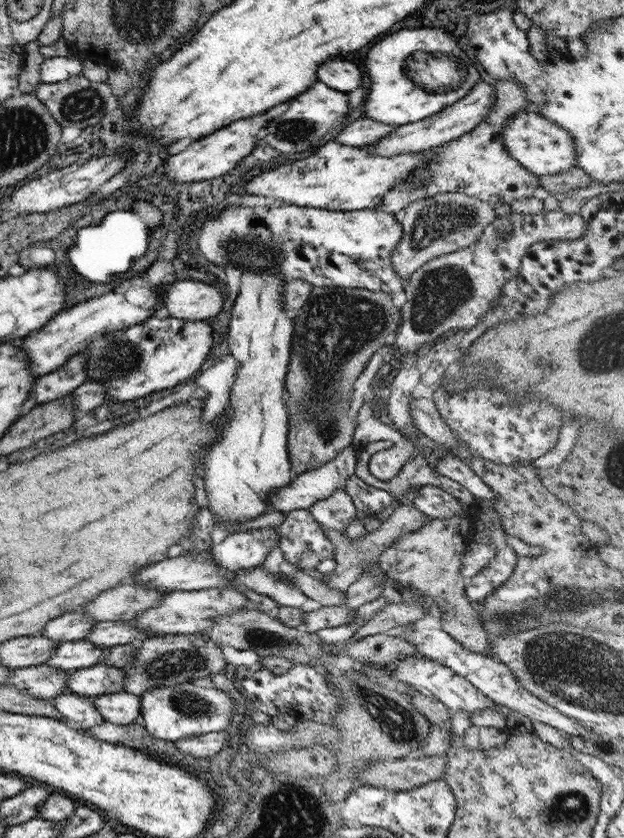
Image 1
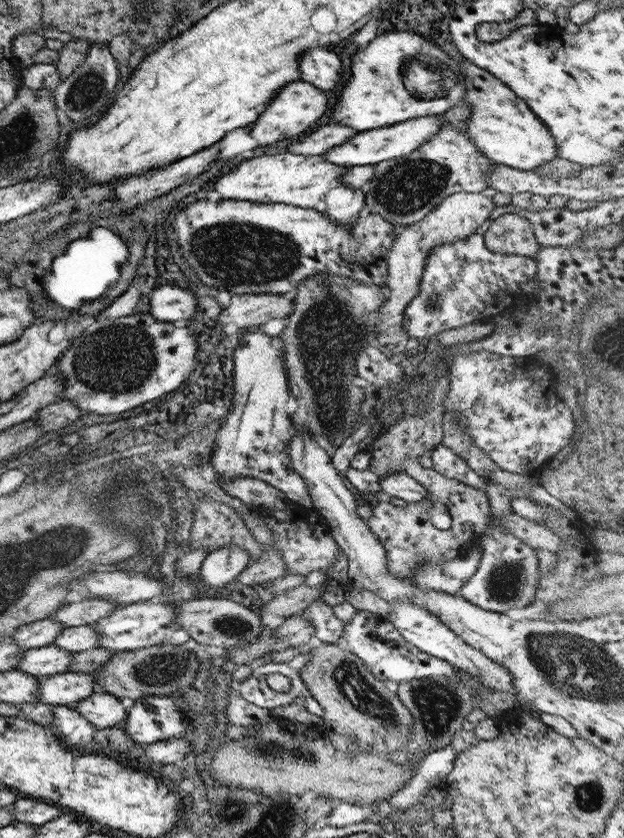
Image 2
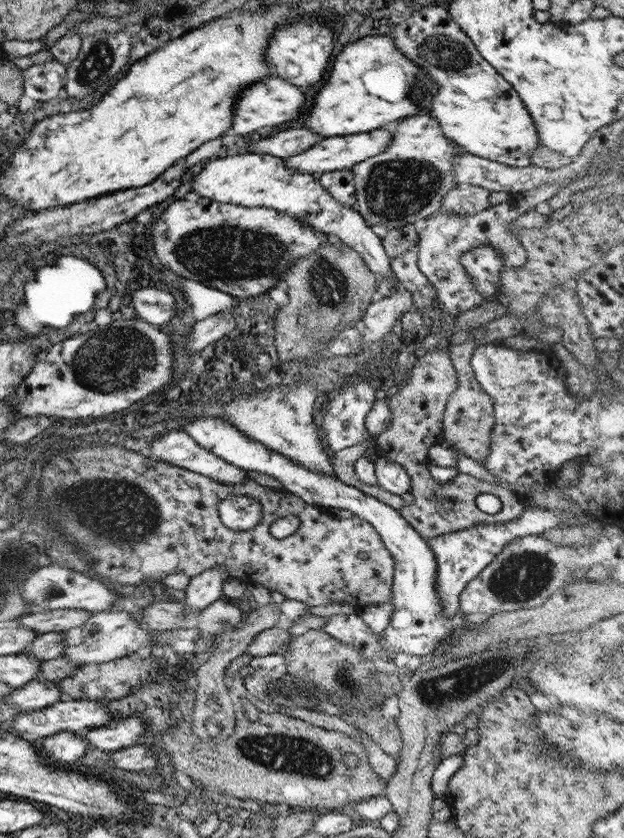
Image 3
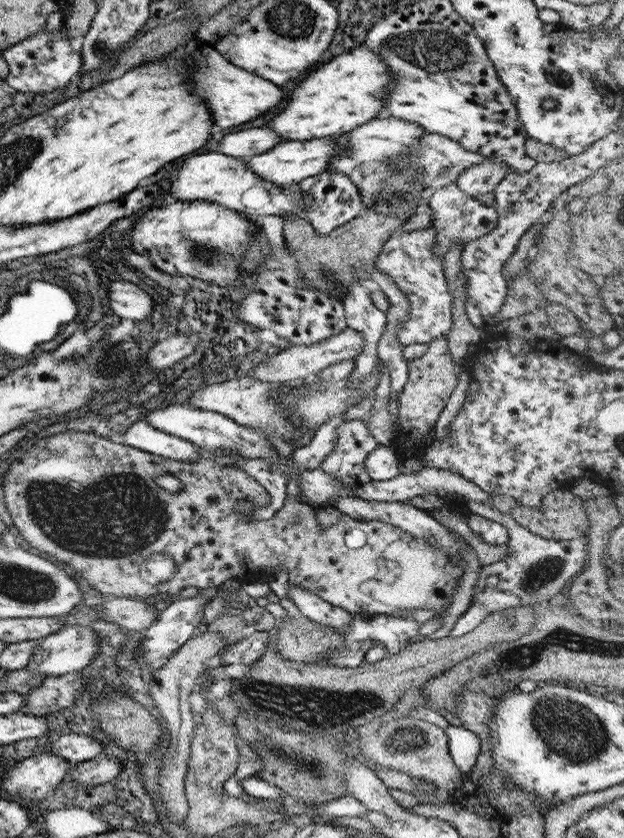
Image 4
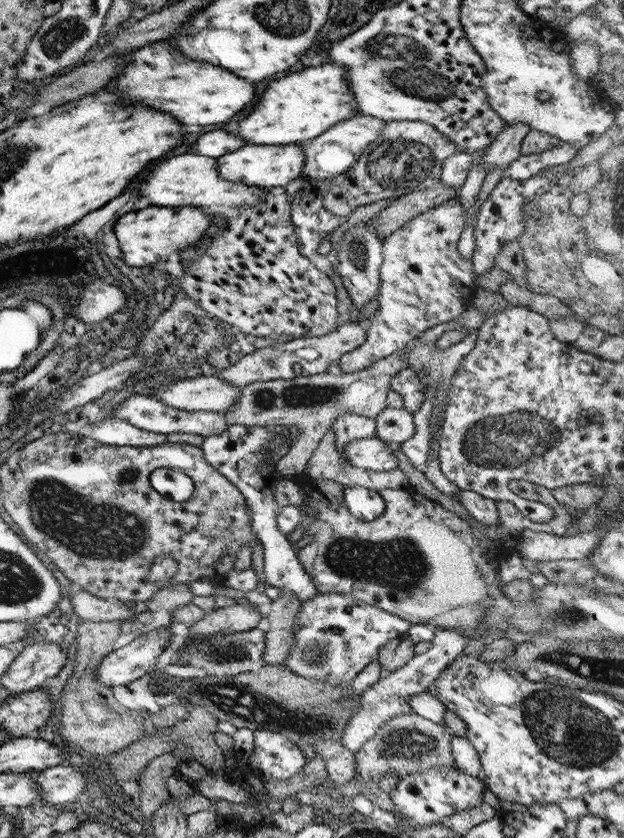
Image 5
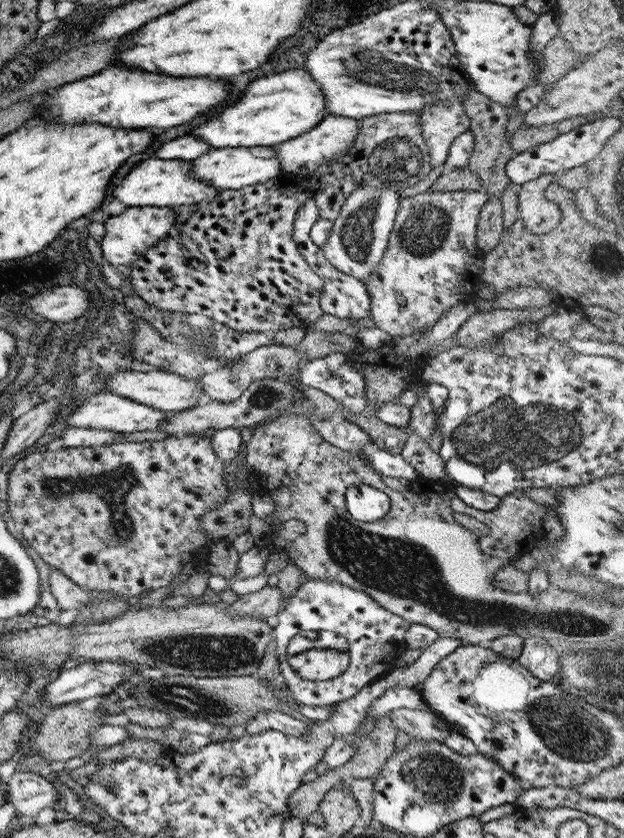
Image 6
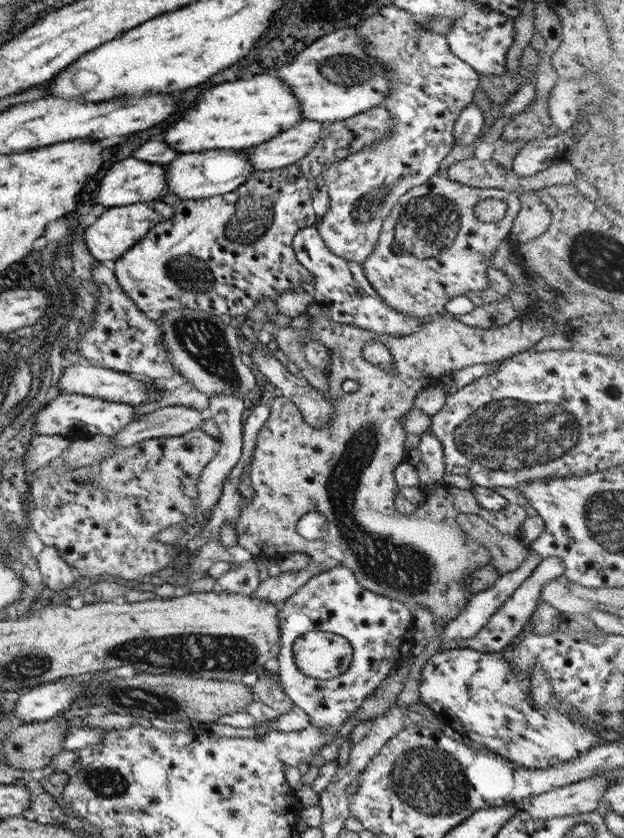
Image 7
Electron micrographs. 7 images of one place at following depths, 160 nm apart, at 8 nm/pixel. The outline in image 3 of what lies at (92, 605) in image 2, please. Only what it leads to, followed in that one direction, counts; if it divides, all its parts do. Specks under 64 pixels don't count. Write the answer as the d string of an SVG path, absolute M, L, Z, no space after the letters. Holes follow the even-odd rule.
M76 608L55 610L39 610L16 618L19 626L29 628L43 634L46 632L61 632L75 628L90 618L91 611Z

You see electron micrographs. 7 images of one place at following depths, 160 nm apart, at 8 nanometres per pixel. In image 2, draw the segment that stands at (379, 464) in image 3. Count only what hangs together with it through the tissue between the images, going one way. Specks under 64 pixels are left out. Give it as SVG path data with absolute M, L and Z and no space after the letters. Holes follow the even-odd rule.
M390 472L379 478L380 494L383 498L399 498L404 503L415 503L428 498L426 488L404 472Z

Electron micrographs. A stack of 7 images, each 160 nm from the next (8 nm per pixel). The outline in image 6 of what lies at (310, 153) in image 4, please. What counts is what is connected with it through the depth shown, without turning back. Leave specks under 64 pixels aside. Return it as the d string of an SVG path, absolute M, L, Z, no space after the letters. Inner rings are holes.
M254 146L251 148L216 148L205 151L191 162L193 173L200 181L218 190L240 189L261 182L267 182L280 175L282 168L273 147Z

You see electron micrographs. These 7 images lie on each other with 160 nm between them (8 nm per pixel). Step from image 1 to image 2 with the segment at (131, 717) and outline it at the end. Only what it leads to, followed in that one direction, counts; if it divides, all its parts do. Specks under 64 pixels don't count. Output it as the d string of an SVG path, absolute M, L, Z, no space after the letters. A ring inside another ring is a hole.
M102 691L71 705L95 730L120 726L126 719L126 711L119 698Z

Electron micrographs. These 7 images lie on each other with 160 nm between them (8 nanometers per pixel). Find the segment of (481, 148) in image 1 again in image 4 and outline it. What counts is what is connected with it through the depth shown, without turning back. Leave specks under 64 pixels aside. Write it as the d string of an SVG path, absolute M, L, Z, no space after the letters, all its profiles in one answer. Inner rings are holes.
M375 117L372 118L369 122L362 124L361 126L357 126L350 132L344 132L343 134L336 135L334 138L331 137L332 141L339 143L342 146L342 152L340 154L336 154L336 156L332 156L330 160L328 160L326 170L327 171L335 171L348 176L350 181L354 183L356 188L358 189L358 193L360 196L360 203L362 202L365 206L368 207L368 210L372 210L373 212L378 212L379 214L388 214L389 216L410 216L413 215L414 212L417 212L421 206L423 206L423 198L421 197L421 192L423 192L424 182L421 179L416 179L414 173L414 162L409 159L409 156L413 149L417 149L420 144L420 136L426 132L426 130L419 126L418 124L407 122L406 120L401 120L400 118L395 117Z

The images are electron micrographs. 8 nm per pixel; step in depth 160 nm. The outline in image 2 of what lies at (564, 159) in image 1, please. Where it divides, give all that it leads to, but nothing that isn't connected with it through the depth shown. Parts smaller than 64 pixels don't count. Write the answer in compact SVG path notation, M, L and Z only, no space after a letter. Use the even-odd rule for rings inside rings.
M451 57L460 70L464 95L459 105L470 108L470 118L464 128L470 141L481 154L495 164L505 165L517 170L534 170L544 162L558 155L555 139L547 127L527 108L527 105L512 90L499 83L495 76L482 68L477 68L466 58Z

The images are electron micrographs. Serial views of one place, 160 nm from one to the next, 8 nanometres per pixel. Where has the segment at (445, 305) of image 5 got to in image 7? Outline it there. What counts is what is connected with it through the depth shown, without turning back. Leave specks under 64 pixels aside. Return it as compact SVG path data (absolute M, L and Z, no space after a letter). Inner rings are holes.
M435 174L423 184L414 186L399 197L395 206L380 226L378 239L371 255L362 263L362 272L377 297L391 309L411 318L422 318L430 314L435 316L444 310L444 305L455 296L470 292L486 291L489 288L487 270L496 246L509 236L510 228L520 207L517 193L508 186L495 188L475 188L460 185L444 175ZM485 198L496 198L506 202L506 211L502 219L495 223L478 222L473 215L473 206Z

